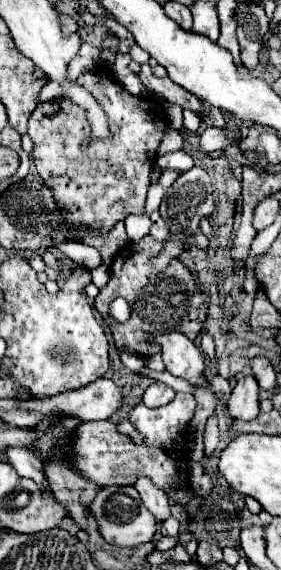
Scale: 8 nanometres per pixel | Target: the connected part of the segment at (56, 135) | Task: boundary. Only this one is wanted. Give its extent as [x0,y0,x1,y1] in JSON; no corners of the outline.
[28,67,166,233]

